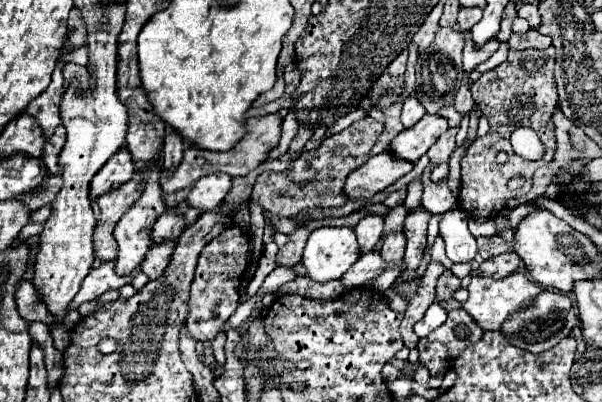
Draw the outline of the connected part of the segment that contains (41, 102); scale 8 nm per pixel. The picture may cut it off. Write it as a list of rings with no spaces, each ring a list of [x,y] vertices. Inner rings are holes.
[[[59,63],[53,71],[53,81],[49,83],[49,87],[37,97],[33,99],[25,113],[29,113],[31,117],[37,119],[37,123],[43,129],[45,139],[51,139],[55,127],[61,123],[61,113],[59,113],[59,103],[61,103],[61,95],[63,95],[63,75],[61,75],[63,63]]]

